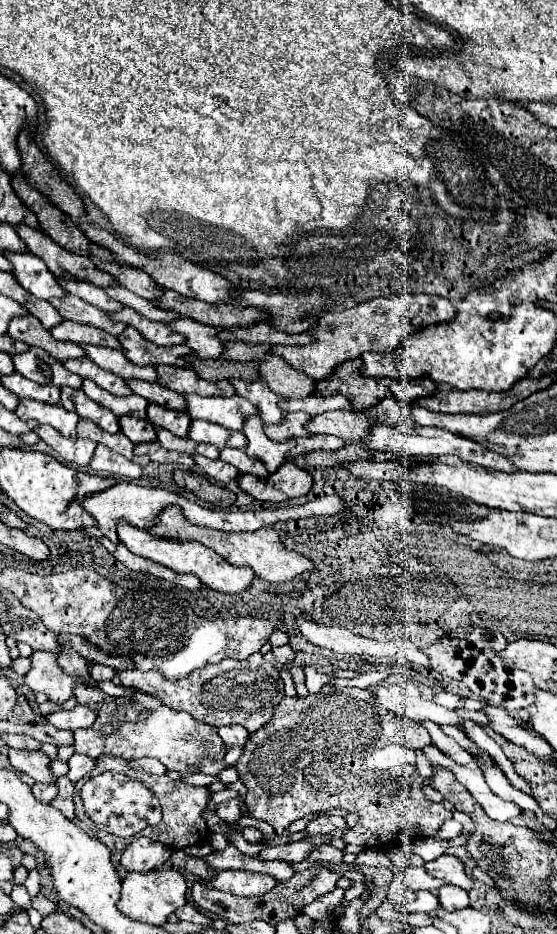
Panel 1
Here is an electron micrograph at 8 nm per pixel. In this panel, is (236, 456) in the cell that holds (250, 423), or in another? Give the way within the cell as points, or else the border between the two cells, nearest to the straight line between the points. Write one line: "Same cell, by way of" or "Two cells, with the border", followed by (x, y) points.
Two cells, with the border (244, 449), (245, 454), (248, 454), (249, 458), (254, 458), (257, 459), (259, 462), (262, 462), (265, 465), (265, 468), (270, 473)

